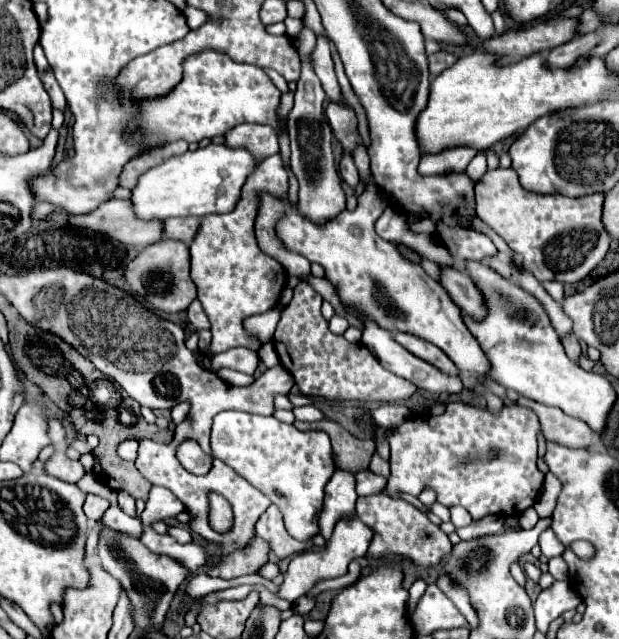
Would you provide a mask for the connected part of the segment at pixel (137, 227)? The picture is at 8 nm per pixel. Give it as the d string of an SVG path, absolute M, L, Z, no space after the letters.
M107 199L87 215L71 215L67 223L109 237L121 245L147 247L163 239L161 223L135 219L135 215L131 215L129 199Z

